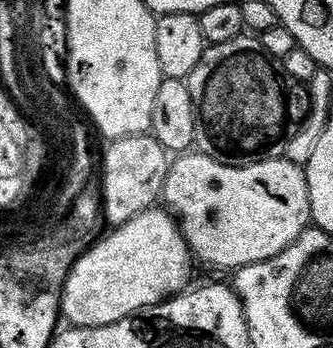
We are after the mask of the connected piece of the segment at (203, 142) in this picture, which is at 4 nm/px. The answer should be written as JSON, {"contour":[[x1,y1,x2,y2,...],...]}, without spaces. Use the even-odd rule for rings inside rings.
{"contour":[[242,35,235,39,227,39,227,43,206,45,203,55,199,59,199,63,195,63,195,67,188,75,187,84,191,91,191,107,195,107,195,135,193,136,193,145,196,152,207,155,224,165,250,165,256,161,266,161,272,157,285,157,291,139,295,139,295,135,301,130,301,124,305,122,305,117,309,113,308,88,302,82,291,79,291,75,287,75,284,64,278,58,271,56,263,47,261,40,253,35]]}

